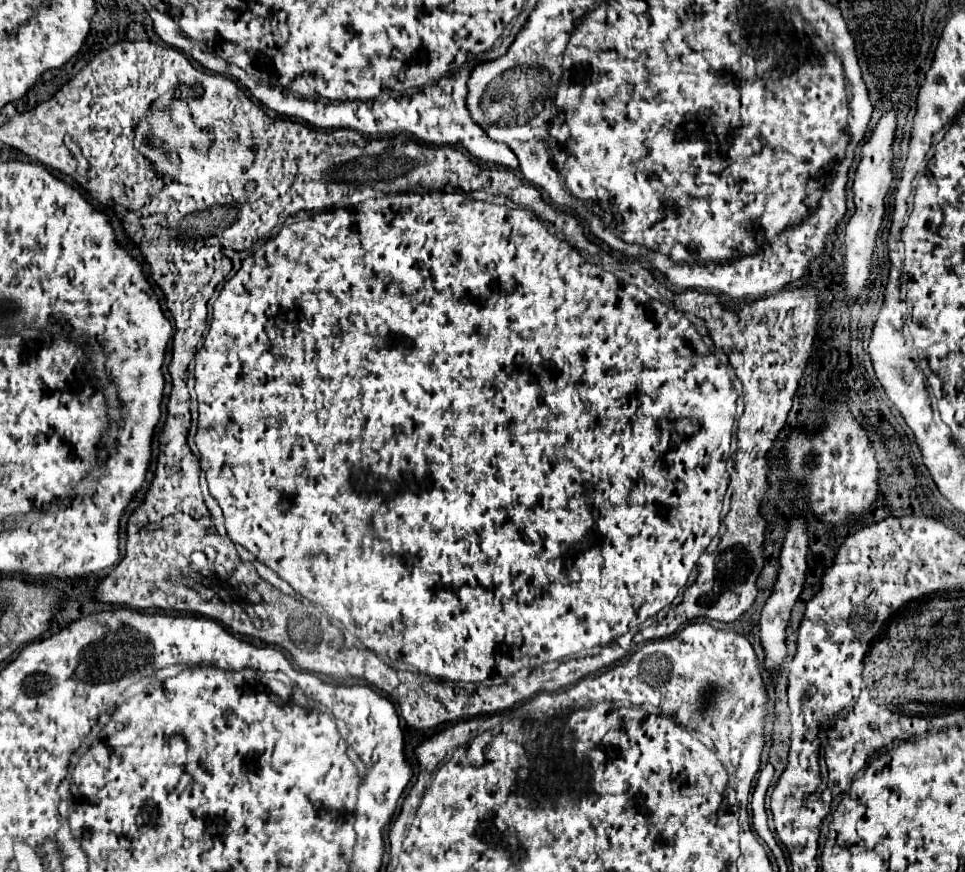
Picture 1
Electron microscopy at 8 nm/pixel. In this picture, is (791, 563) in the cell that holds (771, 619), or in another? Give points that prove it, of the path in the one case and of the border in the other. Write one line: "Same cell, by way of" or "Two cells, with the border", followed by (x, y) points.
Same cell, by way of (786, 594)

